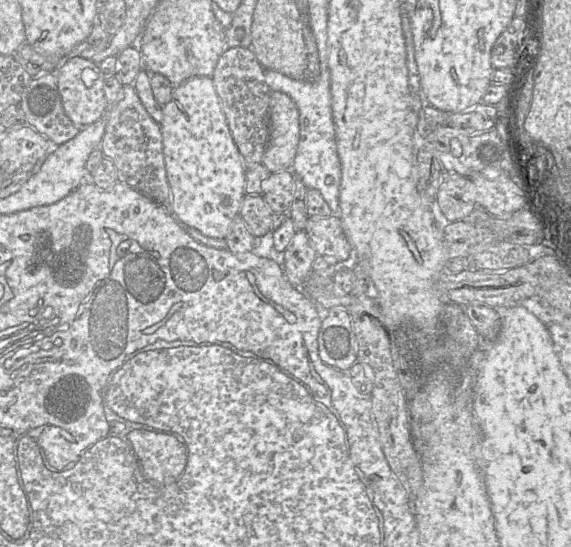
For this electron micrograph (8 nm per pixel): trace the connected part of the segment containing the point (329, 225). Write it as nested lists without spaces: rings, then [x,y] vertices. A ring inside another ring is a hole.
[[[339,215],[308,217],[305,232],[311,239],[317,256],[333,258],[338,263],[351,257],[352,245]]]

